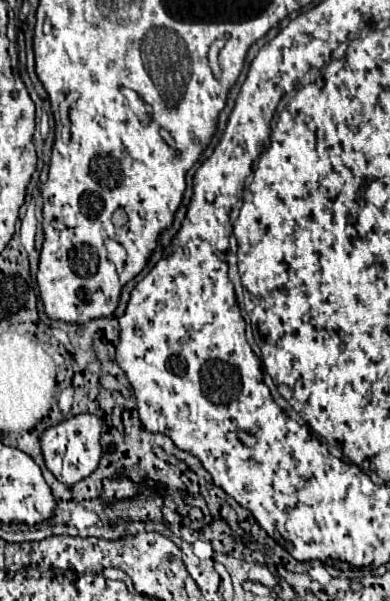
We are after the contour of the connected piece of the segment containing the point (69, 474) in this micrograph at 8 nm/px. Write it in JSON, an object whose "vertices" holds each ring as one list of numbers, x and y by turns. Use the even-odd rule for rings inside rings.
{"vertices":[[81,413,71,419,61,421,57,427,51,427,43,433,43,457,47,469,65,485,75,485,77,481,91,475,101,459,101,445,99,445,101,421,93,415]]}

